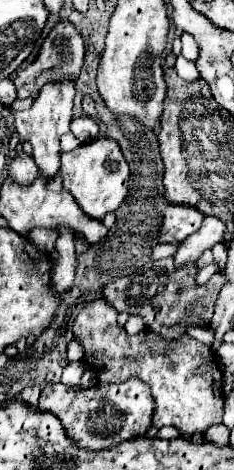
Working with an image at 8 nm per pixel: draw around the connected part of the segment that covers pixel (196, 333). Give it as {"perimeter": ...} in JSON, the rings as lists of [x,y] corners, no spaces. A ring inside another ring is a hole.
{"perimeter":[[[209,326],[189,327],[189,329],[187,329],[187,333],[189,333],[193,339],[197,339],[197,341],[200,341],[209,346],[211,346],[214,341],[214,334]]]}

